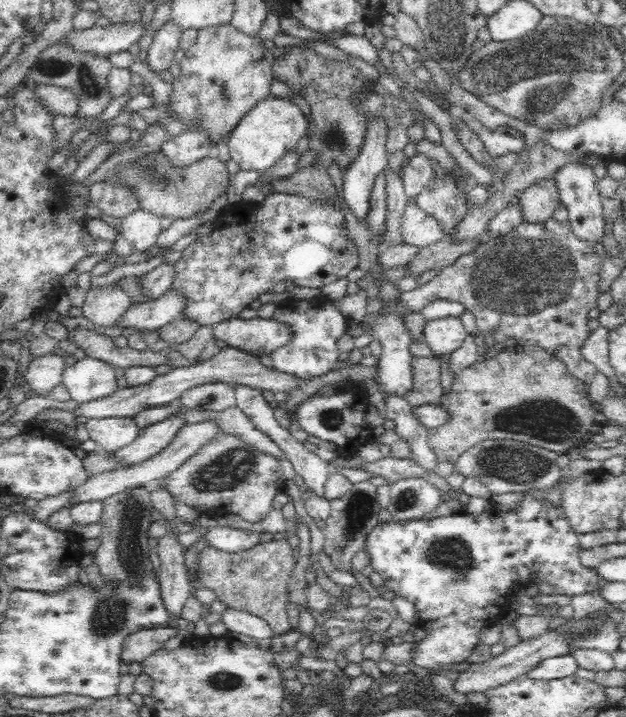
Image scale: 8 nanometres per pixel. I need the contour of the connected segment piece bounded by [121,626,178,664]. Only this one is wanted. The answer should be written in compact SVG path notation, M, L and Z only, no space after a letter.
M166 626L134 631L124 640L121 659L131 664L132 662L142 662L150 654L161 650L164 643L177 633L178 630L166 628Z

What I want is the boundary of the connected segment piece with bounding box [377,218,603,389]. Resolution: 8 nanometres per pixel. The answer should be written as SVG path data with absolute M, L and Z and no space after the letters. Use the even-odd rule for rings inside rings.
M553 218L546 220L544 223L537 224L528 224L522 222L522 224L518 224L514 230L510 231L508 234L504 236L498 236L498 238L490 239L485 243L480 243L472 252L463 254L459 256L452 264L446 266L442 270L438 270L438 275L425 285L419 285L412 292L404 292L399 297L395 299L383 299L383 303L379 308L377 314L395 314L396 316L404 316L406 312L421 312L422 308L427 304L430 304L433 300L437 298L446 298L450 300L456 300L456 302L462 303L466 309L472 311L474 316L476 317L476 326L478 327L479 338L487 337L496 332L496 330L500 330L502 334L505 334L508 338L508 342L514 342L518 345L522 346L538 346L543 348L546 352L554 355L560 362L565 364L567 371L574 376L574 378L581 380L586 389L590 387L590 383L594 376L596 376L597 368L594 364L589 363L584 355L582 355L582 344L586 342L586 338L590 336L590 333L593 331L588 327L588 312L592 310L592 308L597 306L597 298L599 297L600 284L601 284L601 269L603 265L603 257L596 252L594 249L594 242L584 240L580 238L574 231L572 231L572 227L570 227L569 221L560 222Z

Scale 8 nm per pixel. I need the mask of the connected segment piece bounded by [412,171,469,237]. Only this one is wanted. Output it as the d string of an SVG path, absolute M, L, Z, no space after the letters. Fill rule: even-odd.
M444 171L445 175L441 178L434 176L433 180L416 196L412 202L427 214L434 216L442 226L442 231L446 237L453 231L453 227L468 214L468 204L466 203L466 195L462 190L462 185L456 187L454 179L450 179L450 175Z

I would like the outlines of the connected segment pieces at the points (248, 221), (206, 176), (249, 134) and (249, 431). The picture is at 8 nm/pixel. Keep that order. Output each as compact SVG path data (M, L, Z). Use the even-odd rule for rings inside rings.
M276 193L267 194L262 202L256 204L248 204L246 202L238 202L232 204L232 208L228 208L226 212L221 212L214 220L214 228L210 234L200 237L196 242L192 242L186 250L183 250L183 256L176 262L177 276L174 280L173 288L180 290L186 295L186 306L184 306L184 317L188 317L194 321L198 321L201 325L210 326L217 322L236 317L244 307L248 307L250 302L257 299L260 294L264 294L271 290L278 282L289 283L296 287L308 287L322 289L325 286L345 277L348 277L356 268L358 268L359 254L356 243L352 241L346 223L345 208L335 204L335 202L321 202L321 200L313 200L313 198L305 198L299 194Z
M160 149L152 150L136 160L120 163L110 170L104 182L130 189L138 199L140 209L160 218L169 217L174 220L190 219L196 217L199 212L208 210L214 200L225 192L229 180L227 164L216 155L181 168Z
M268 96L259 100L235 126L228 136L232 161L240 171L258 171L262 174L277 164L286 152L297 147L299 140L308 133L309 123L290 99Z
M181 406L174 414L185 416L188 424L196 424L196 422L202 422L202 420L216 420L217 424L221 427L221 432L233 434L254 448L270 456L275 456L279 460L286 458L284 449L278 446L276 441L273 441L264 432L258 430L243 410L237 406L227 408L221 412L198 409L190 410Z

